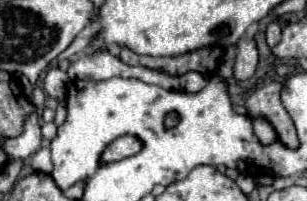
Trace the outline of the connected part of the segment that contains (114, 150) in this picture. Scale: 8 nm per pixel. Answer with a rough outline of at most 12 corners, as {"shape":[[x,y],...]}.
{"shape":[[131,135],[117,137],[101,155],[101,163],[121,161],[141,149]]}

